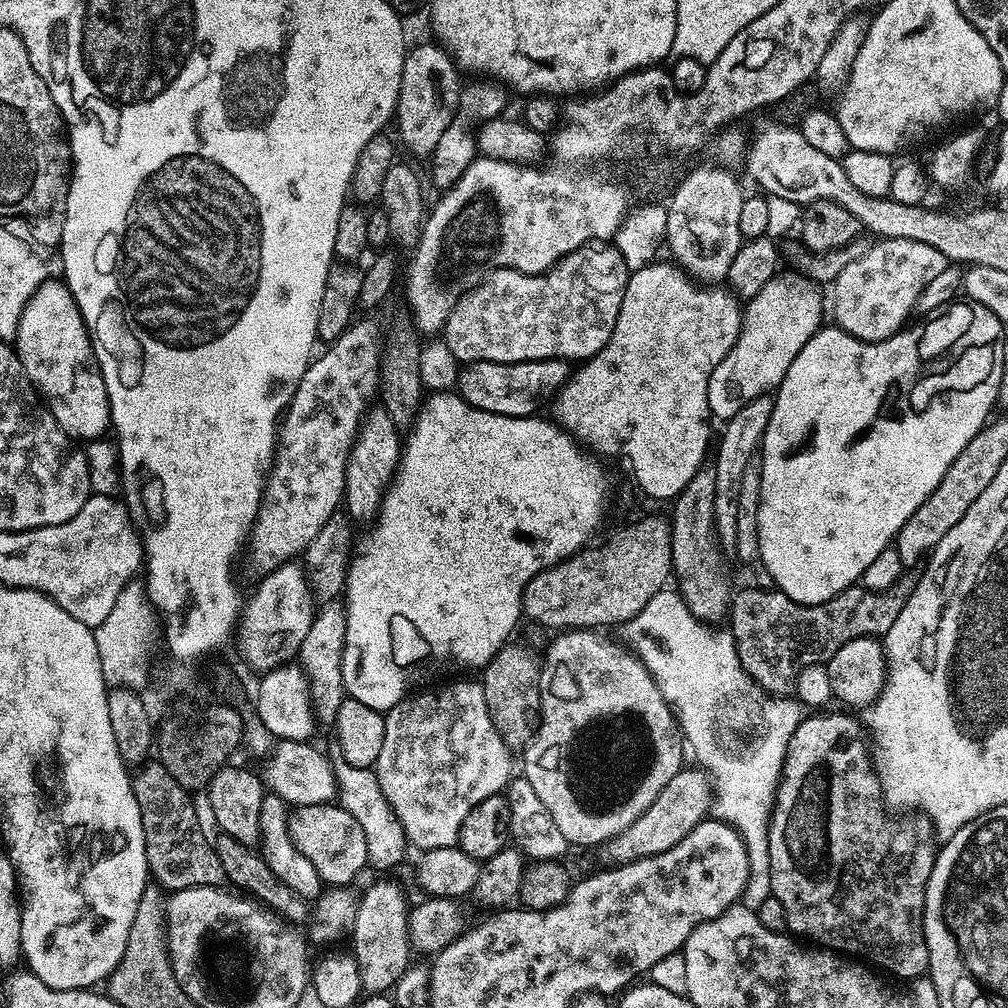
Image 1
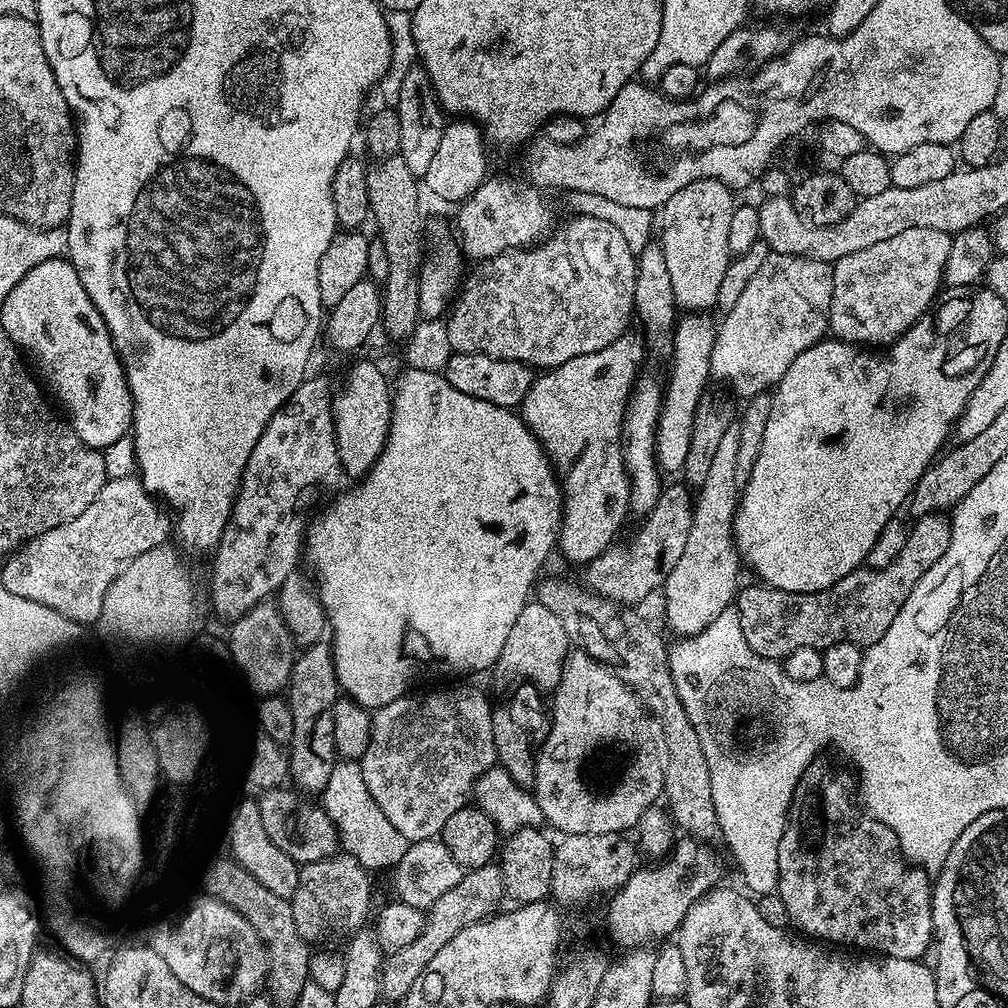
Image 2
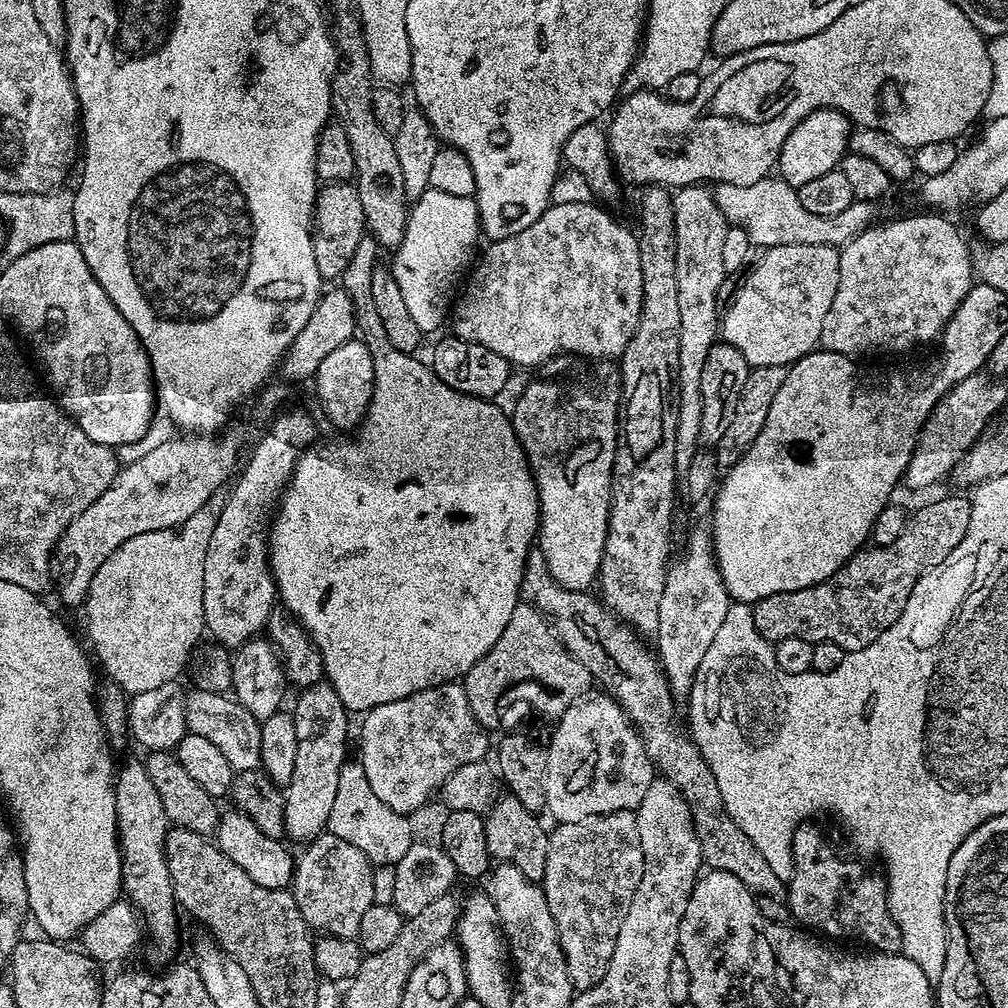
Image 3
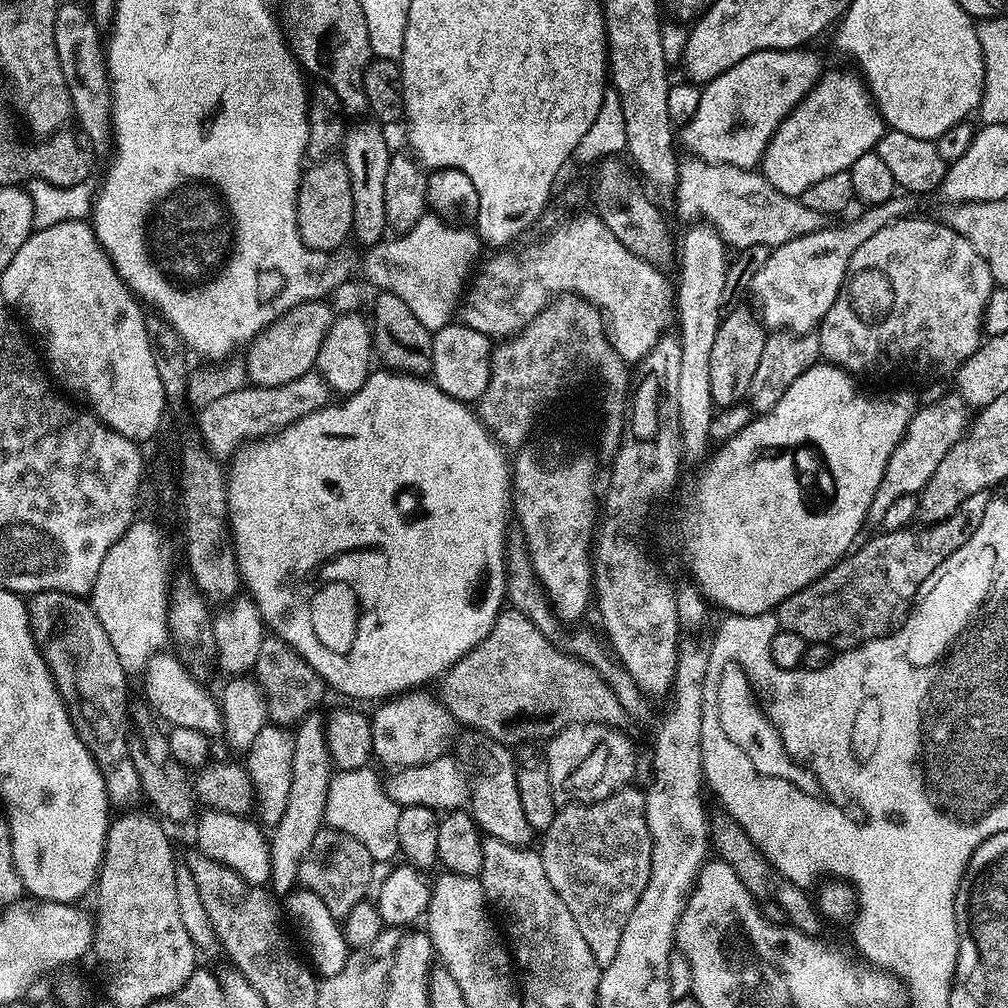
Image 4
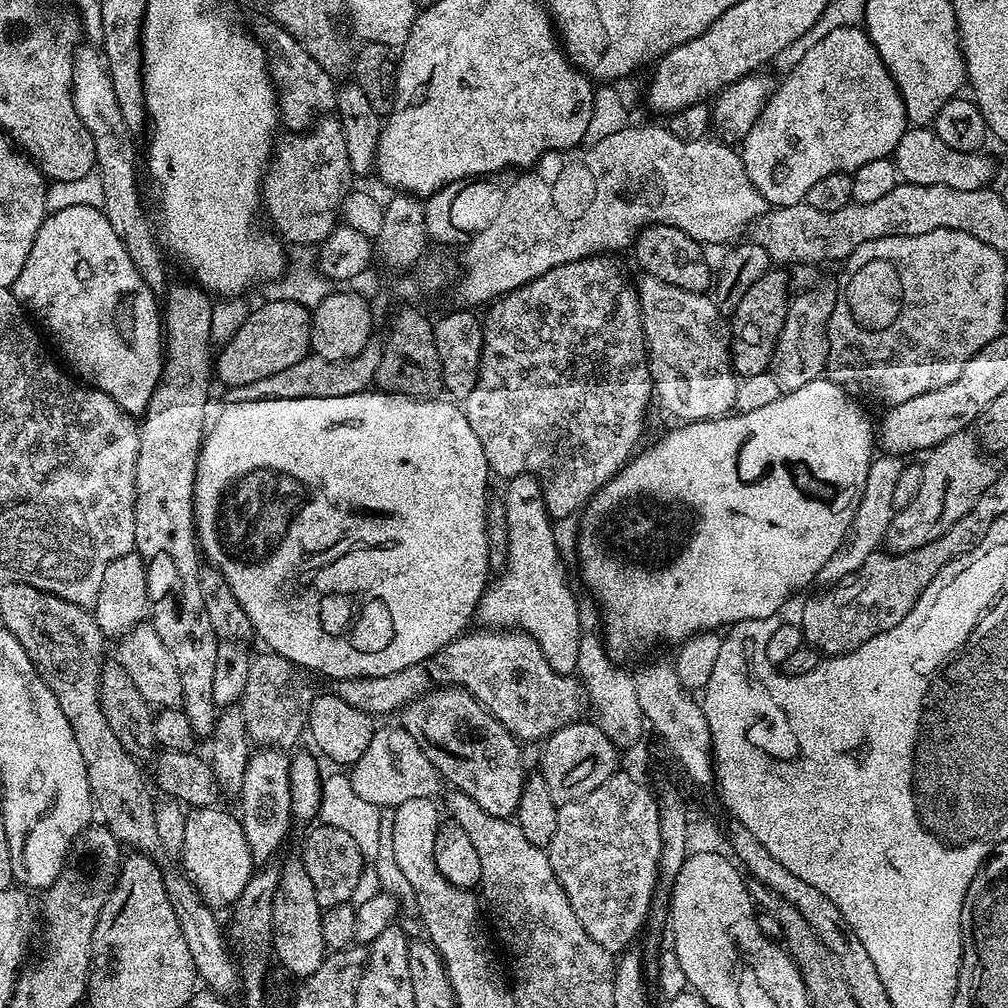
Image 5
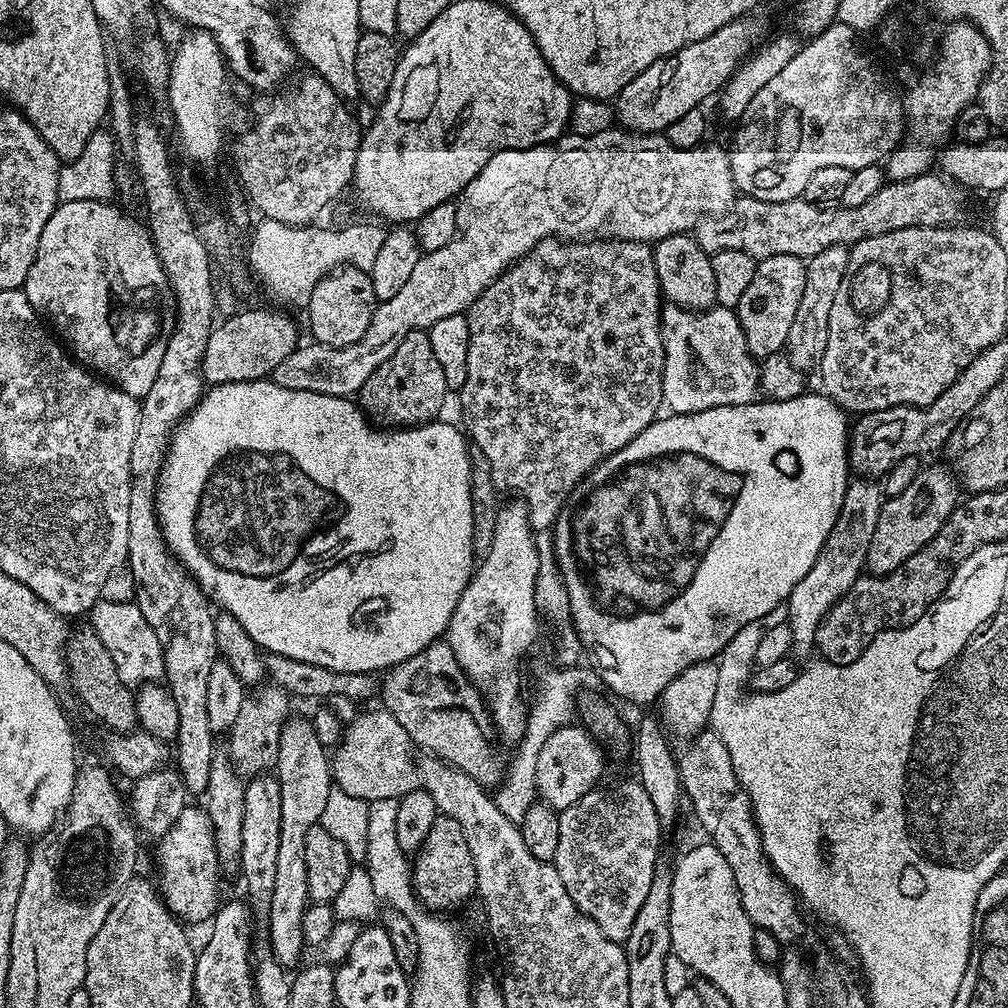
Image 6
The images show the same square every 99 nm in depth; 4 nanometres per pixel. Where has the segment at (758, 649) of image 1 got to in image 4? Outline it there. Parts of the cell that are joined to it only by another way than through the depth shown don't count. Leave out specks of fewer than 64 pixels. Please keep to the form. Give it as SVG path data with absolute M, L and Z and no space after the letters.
M988 492L970 494L970 498L966 498L962 506L958 506L958 510L954 510L954 514L950 514L950 518L942 522L899 528L893 532L881 531L880 536L870 537L864 545L861 543L849 552L829 572L822 574L822 578L783 600L774 609L779 627L790 634L798 634L807 643L825 644L834 650L856 648L874 638L890 635L908 617L908 611L912 609L912 602L919 594L922 582L926 582L926 578L930 578L930 574L934 574L934 570L938 570L938 566L942 566L942 562L946 562L946 558L950 558L954 550L970 542L974 530L978 530L986 514L989 499Z

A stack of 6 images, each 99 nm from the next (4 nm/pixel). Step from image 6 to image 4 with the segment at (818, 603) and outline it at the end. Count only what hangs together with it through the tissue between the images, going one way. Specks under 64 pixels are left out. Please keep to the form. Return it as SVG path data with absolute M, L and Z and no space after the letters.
M959 394L944 396L925 408L917 407L912 412L912 421L908 423L906 434L894 446L894 454L890 454L890 462L886 462L886 474L882 474L882 482L878 482L878 490L874 490L874 498L870 502L868 520L883 525L886 510L897 498L916 496L930 482L934 470L938 470L938 462L946 458L946 453L954 442L958 442L970 427L970 409Z

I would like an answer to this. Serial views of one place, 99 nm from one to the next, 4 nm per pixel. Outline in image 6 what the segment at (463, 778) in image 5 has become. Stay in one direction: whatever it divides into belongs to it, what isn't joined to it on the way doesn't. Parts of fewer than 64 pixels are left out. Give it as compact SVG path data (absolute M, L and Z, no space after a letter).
M447 639L435 640L430 646L423 648L418 654L398 662L393 668L387 669L382 676L382 696L384 692L383 707L398 722L402 722L402 730L406 730L408 739L413 745L425 748L425 753L431 754L441 760L447 760L456 768L461 768L466 775L474 778L479 784L485 786L499 785L505 778L506 760L496 756L494 749L488 745L488 736L484 733L484 720L486 724L486 705L482 693L468 675L458 666L458 658L454 658L454 650Z

